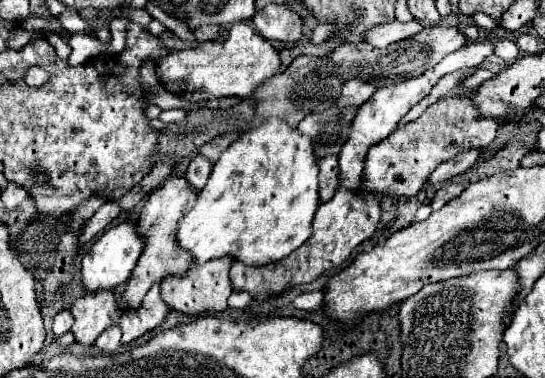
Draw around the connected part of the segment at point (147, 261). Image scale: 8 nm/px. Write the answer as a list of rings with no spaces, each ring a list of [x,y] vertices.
[[[183,177],[167,179],[159,189],[155,189],[147,197],[145,207],[141,209],[141,215],[139,215],[139,223],[137,223],[137,233],[143,237],[145,245],[143,245],[141,257],[137,261],[137,267],[133,269],[133,275],[131,275],[125,291],[119,297],[119,303],[123,301],[125,309],[129,309],[129,311],[139,309],[145,293],[151,289],[153,283],[159,283],[169,275],[181,277],[187,273],[187,269],[191,265],[191,255],[187,255],[187,251],[179,251],[179,247],[175,247],[175,231],[177,231],[177,225],[183,219],[183,215],[187,211],[191,211],[191,207],[195,205],[195,199],[197,199],[197,193],[191,191],[191,187],[187,187],[187,181]]]

